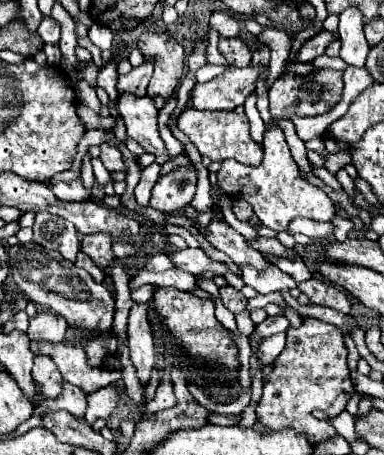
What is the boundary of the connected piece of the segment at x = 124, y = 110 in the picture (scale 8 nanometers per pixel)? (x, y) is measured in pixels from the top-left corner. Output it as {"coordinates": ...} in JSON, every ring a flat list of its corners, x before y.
{"coordinates":[[124,94,118,98,118,110,126,122,128,136,134,138,144,152,150,152,156,158,156,164,164,164,170,160,164,140,158,134,158,110,154,100,144,96,136,98,132,94]]}

